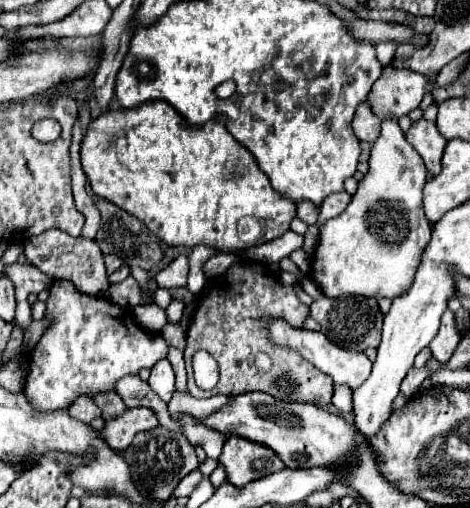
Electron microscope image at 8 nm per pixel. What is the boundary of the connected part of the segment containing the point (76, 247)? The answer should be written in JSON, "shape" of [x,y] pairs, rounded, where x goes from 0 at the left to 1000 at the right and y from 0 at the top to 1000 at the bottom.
{"shape":[[[106,451],[106,455],[94,455],[89,463],[60,470],[51,478],[51,502],[55,502],[60,518],[68,518],[72,526],[81,526],[96,539],[119,551],[157,553],[157,561],[166,569],[174,569],[179,577],[213,581],[213,585],[230,577],[234,557],[230,557],[230,541],[221,530],[221,506],[196,470],[174,470],[174,467],[157,470],[145,459],[132,459],[123,451]]]}

